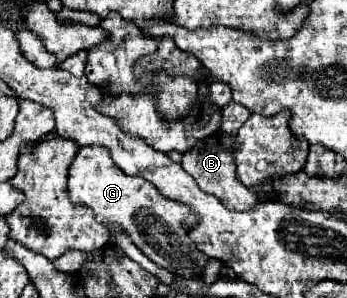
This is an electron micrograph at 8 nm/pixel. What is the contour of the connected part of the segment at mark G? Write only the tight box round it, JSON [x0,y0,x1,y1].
[68,146,208,278]

